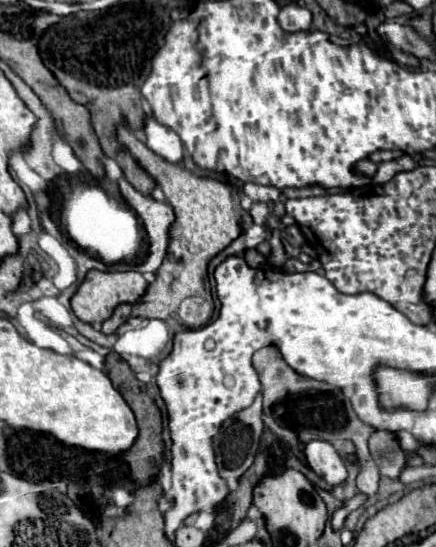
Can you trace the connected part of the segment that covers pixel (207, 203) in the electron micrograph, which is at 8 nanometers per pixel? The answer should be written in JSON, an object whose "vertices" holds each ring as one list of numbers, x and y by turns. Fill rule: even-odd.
{"vertices":[[126,126,118,128,118,140,130,150,130,154,140,162,140,166,156,180,164,190,168,202,176,210,176,222,170,230,168,254,156,274,156,282,148,286,148,292,136,304,120,304,112,318,102,324,104,334,114,334,130,318,160,318,166,320,178,312,178,306,188,296,210,296,210,280,206,274,208,262,228,248,242,234,241,218,248,215,240,205,237,190,229,183,215,178,198,178,180,164,172,164,144,146]]}

